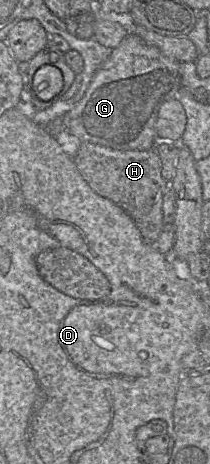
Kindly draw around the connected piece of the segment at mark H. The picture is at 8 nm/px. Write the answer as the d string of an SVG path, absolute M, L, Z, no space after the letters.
M80 142L73 159L91 189L122 208L134 221L143 241L155 246L164 226L164 195L170 188L170 183L162 177L162 163L157 151L123 151L90 142Z

